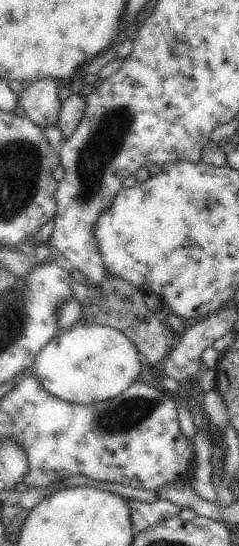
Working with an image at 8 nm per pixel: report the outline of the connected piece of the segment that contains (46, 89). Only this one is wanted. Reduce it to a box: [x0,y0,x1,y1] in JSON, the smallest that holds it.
[21,79,63,129]

